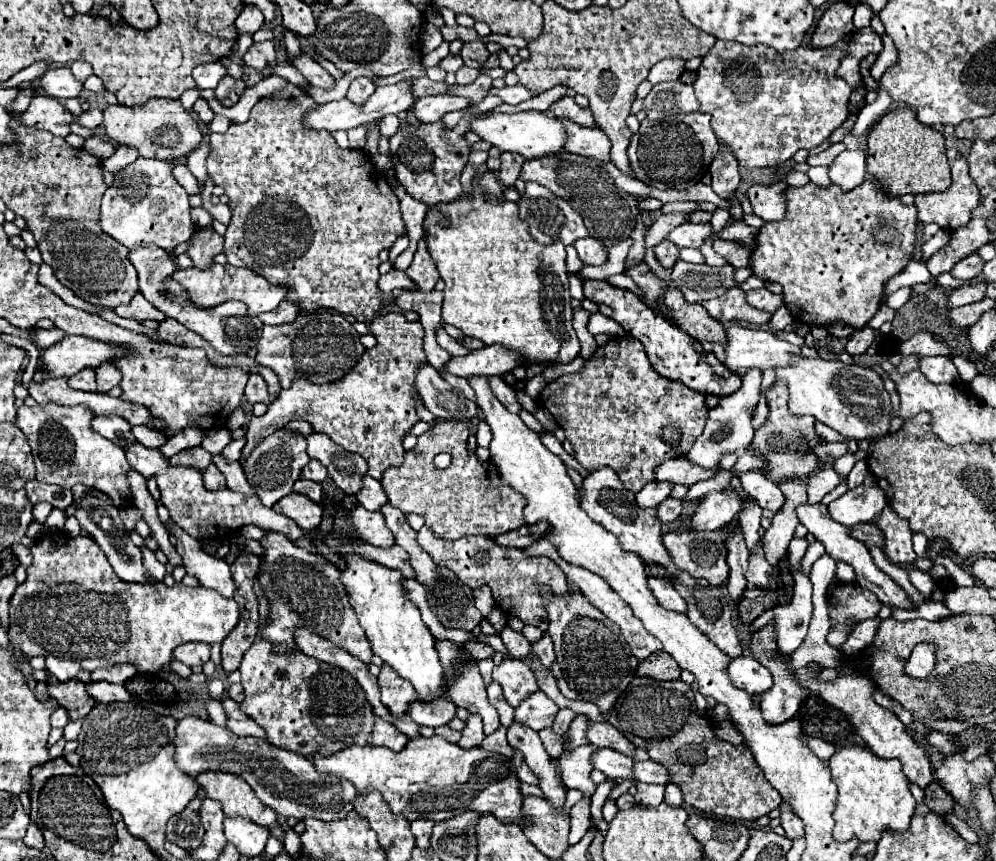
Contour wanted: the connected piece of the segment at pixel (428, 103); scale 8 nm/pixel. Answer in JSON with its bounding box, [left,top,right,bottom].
[409,96,467,124]

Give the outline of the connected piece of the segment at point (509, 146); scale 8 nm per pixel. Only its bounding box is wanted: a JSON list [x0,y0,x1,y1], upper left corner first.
[471,112,565,158]

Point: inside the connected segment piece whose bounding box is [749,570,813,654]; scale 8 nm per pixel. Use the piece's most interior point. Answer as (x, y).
(792, 620)

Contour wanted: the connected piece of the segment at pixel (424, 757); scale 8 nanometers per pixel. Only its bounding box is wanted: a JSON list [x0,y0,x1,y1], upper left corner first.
[309,736,523,824]

